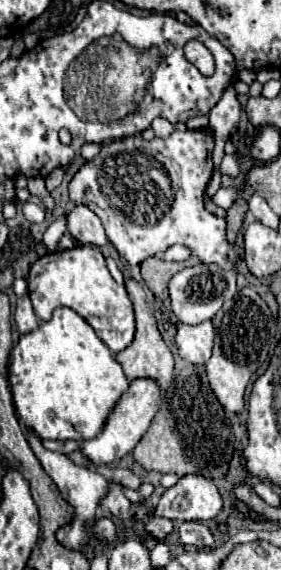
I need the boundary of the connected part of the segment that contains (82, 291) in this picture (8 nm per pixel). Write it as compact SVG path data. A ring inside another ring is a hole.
M73 246L69 250L57 250L53 254L41 256L27 276L29 298L33 310L41 320L49 320L51 312L59 306L67 306L83 316L95 334L107 344L107 348L117 354L133 342L135 336L135 312L133 302L123 284L117 284L109 270L105 256L97 246Z

